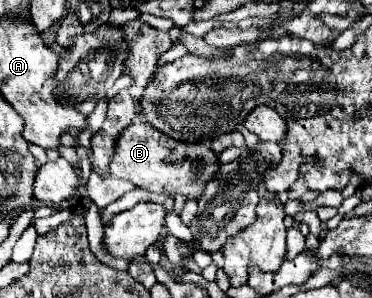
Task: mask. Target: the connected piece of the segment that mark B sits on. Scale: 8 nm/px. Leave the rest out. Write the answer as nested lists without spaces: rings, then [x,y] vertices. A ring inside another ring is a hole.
[[[135,118],[131,126],[127,126],[119,138],[115,140],[115,154],[109,164],[111,174],[131,180],[137,188],[145,188],[149,192],[159,192],[159,194],[183,194],[187,198],[199,198],[205,184],[211,180],[211,176],[217,172],[219,162],[211,148],[203,142],[199,144],[183,144],[181,140],[173,140],[171,136],[159,132],[157,128],[151,128],[143,118]],[[203,156],[203,174],[195,176],[191,172],[191,162]]]

